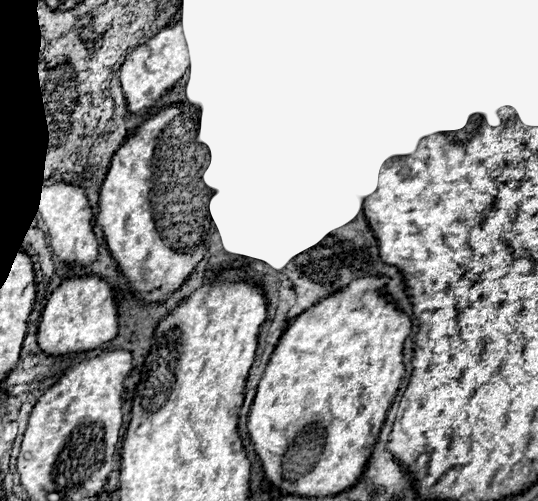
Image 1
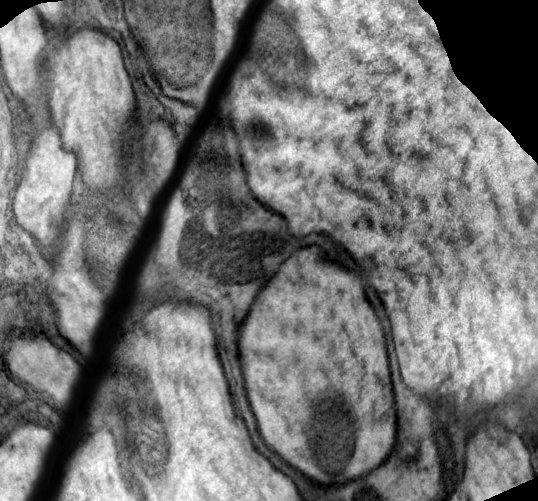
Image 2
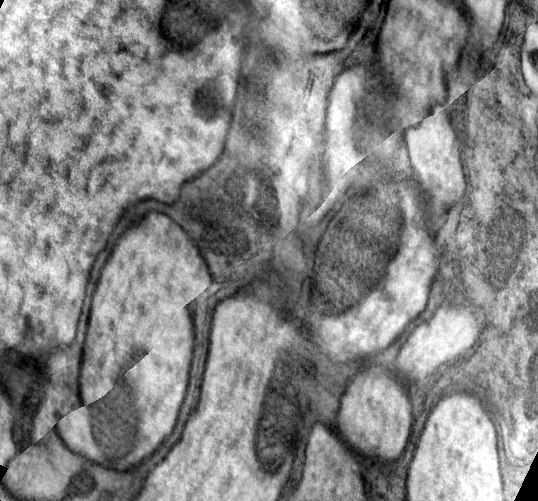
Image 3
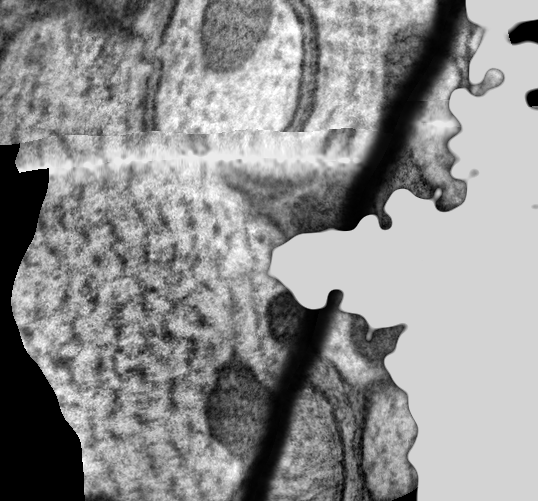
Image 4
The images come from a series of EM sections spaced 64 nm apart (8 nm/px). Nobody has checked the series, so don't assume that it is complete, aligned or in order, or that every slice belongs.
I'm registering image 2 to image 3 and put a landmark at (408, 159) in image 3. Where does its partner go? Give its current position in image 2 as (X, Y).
(73, 183)

